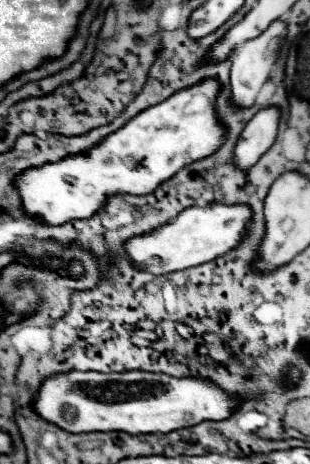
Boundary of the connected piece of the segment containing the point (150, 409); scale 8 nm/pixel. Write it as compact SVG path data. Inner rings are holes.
M67 371L45 377L33 397L31 409L51 425L67 433L89 433L89 431L125 431L137 433L169 433L175 429L191 427L201 421L223 421L239 407L239 399L221 391L215 383L197 377L171 377L165 373L147 371L125 371L125 373L99 373L99 371Z

